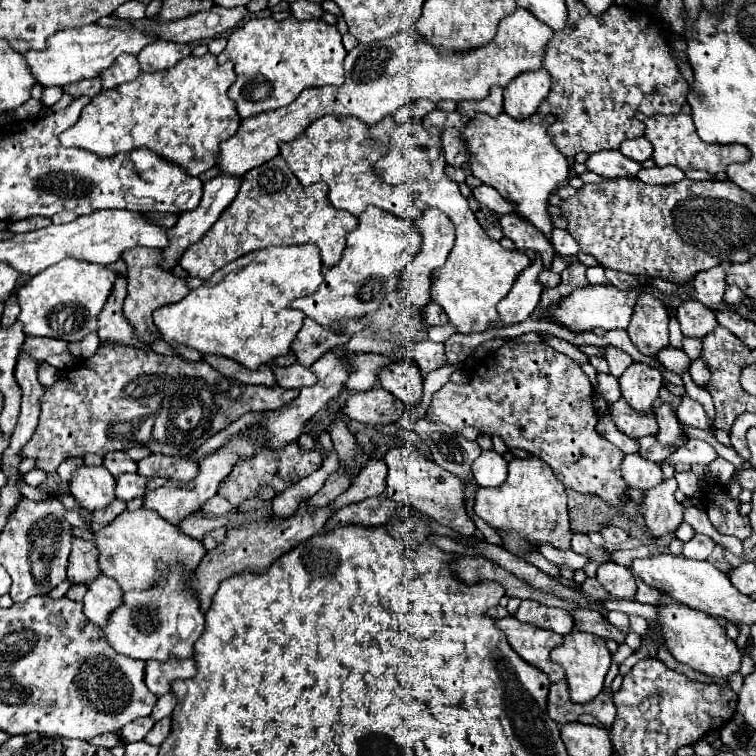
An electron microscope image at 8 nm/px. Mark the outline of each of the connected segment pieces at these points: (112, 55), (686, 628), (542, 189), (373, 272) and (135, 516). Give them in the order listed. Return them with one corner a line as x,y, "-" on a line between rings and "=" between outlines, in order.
93,24
93,26
81,26
81,28
65,28
65,30
49,36
45,50
41,50
41,52
29,50
23,54
23,58
25,58
31,74
43,88
47,88
47,86
61,88
65,84
73,84
73,82
79,82
85,78
99,76
99,72
109,68
121,52
139,54
143,50
143,46
147,46
149,42
155,42
155,40
157,40
155,36
137,32
135,28
129,32
123,32
123,30
103,28
99,24
=
661,594
657,608
659,608
657,624
661,626
665,646
677,662
683,662
707,676
715,676
723,680
727,680
733,672
739,670
741,652
735,646
735,642
725,634
725,628
719,626
715,618
711,618
709,614
697,614
685,604
671,600
667,594
=
505,112
497,118
477,114
471,118
469,128
461,132
461,140
467,144
469,168
473,176
481,178
483,184
493,186
505,200
515,204
515,212
539,228
547,238
551,236
551,218
547,214
549,196
557,190
557,184
565,182
569,176
569,164
565,156
553,146
547,134
549,122
539,114
525,120
515,120
=
369,206
361,216
357,216
357,220
357,228
347,236
347,246
341,260
323,272
321,286
313,294
297,298
291,304
323,326
343,318
363,318
377,310
383,298
397,288
401,268
405,268
405,264
417,256
421,246
421,232
411,220
389,214
377,206
=
139,508
135,512
121,512
111,524
103,526
99,532
93,532
93,542
99,550
99,568
105,576
117,580
121,590
145,590
155,584
157,572
155,562
165,560
167,564
183,564
187,572
193,572
205,556
205,548
199,540
189,538
177,526
169,524
157,512

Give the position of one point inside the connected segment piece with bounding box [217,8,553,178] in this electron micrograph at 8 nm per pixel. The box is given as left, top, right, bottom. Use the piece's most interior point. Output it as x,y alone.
379,78

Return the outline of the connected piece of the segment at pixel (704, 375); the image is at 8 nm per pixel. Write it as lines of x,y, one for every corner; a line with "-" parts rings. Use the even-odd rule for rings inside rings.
701,358
691,362
689,374
691,374
691,378
693,378
693,382
695,382
697,386
701,386
701,388
707,386
707,382
709,382
709,370
707,370
707,366
705,366
705,362
703,362

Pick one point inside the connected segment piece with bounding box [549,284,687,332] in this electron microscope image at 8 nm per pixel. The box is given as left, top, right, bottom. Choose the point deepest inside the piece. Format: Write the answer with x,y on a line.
603,306

